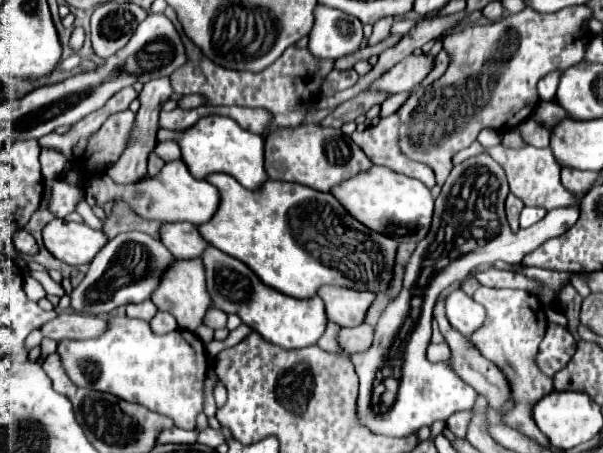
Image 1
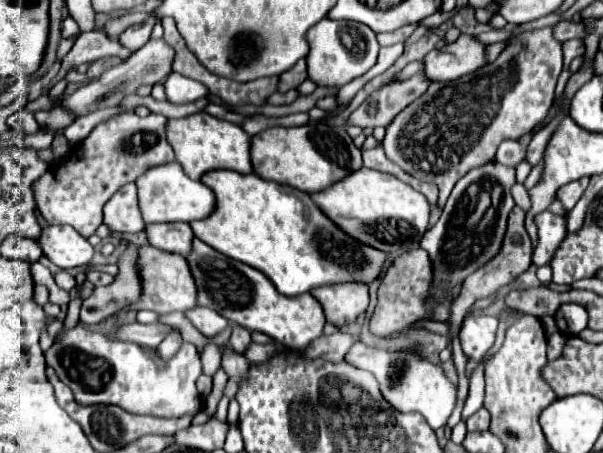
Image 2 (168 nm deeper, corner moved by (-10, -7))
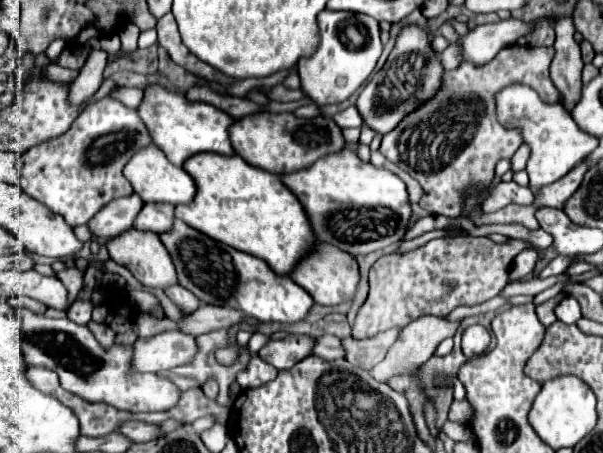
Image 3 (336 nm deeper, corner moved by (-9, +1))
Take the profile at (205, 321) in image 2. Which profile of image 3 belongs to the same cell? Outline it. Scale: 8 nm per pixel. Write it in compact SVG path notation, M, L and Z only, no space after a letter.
M174 284L170 288L164 288L166 296L176 302L184 312L194 312L200 306L200 300L196 296L192 296L192 292L188 292L186 288L182 288L180 284Z

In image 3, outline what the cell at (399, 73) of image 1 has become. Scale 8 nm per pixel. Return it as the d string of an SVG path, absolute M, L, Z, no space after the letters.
M516 18L500 20L498 24L486 24L470 30L468 36L460 38L464 60L480 66L498 54L500 48L514 46L518 38L530 34L536 28L534 22L522 22Z

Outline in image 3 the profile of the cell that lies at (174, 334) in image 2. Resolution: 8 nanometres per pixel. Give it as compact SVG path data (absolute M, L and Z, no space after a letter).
M170 330L160 332L152 338L138 338L134 342L132 356L132 372L166 372L182 364L190 364L194 360L194 352L198 352L198 344L194 336L186 336L184 332Z

